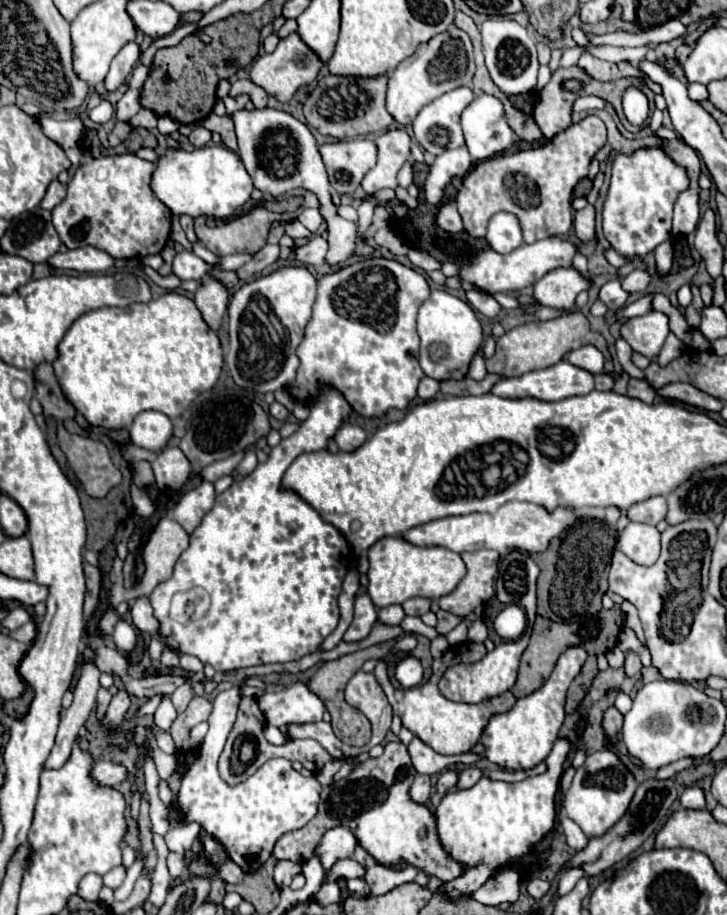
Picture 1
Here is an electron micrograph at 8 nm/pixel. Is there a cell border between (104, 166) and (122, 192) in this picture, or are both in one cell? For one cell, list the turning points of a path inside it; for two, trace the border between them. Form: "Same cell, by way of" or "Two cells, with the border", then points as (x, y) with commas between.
Same cell, by way of (112, 171)

